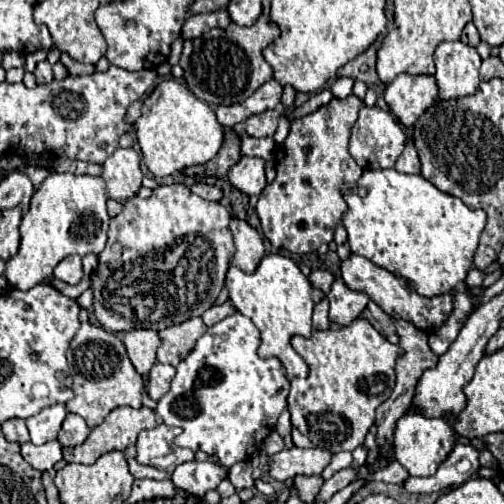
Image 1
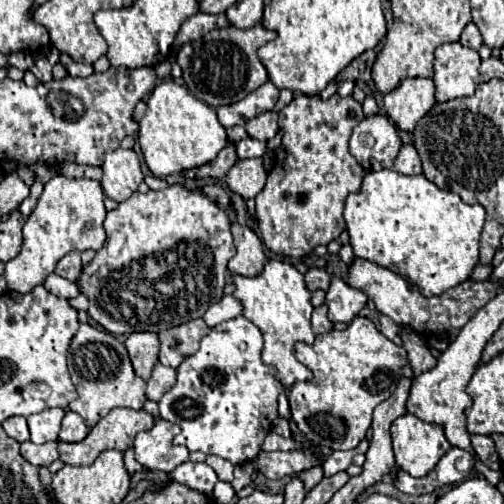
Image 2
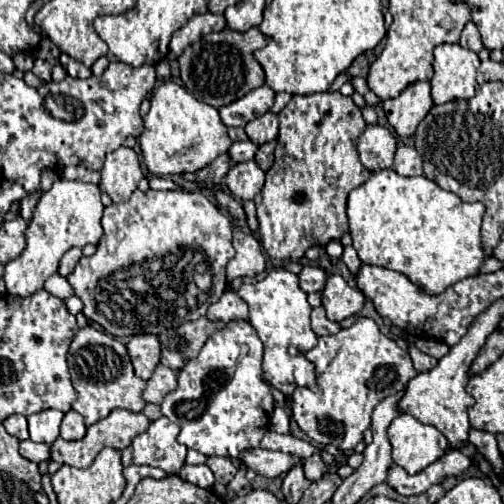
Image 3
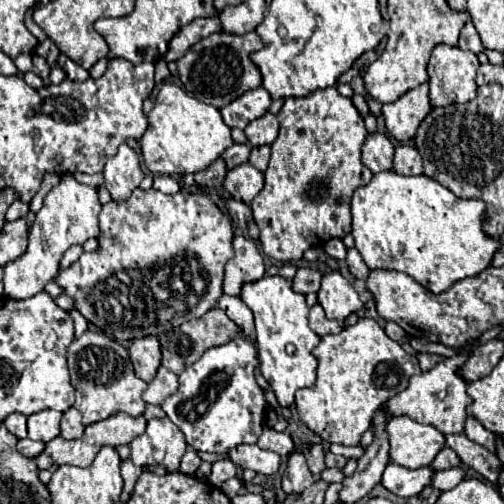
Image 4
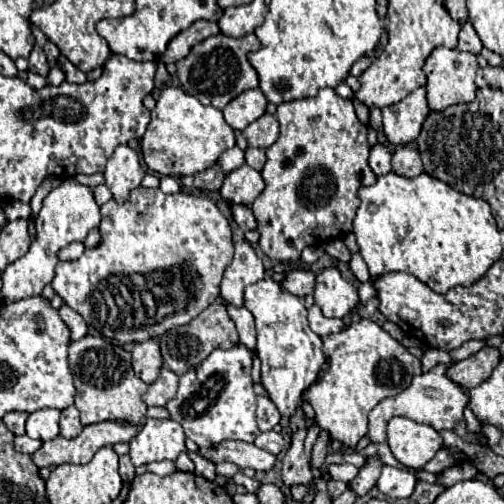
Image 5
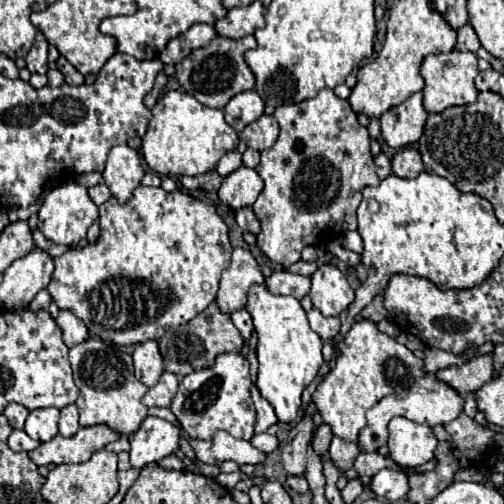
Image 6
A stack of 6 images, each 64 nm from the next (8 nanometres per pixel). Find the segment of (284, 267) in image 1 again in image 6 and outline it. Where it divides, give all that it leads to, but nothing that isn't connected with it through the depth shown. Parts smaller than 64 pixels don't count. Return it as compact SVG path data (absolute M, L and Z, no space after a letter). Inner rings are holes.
M252 284L246 310L258 334L258 390L274 406L280 422L294 422L300 414L300 396L322 366L322 340L308 326L306 312L294 296L276 296L264 284Z

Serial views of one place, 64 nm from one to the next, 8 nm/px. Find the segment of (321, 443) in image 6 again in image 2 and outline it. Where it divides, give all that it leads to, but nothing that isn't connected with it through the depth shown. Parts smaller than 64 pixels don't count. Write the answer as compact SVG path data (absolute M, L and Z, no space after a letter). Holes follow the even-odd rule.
M318 466L318 468L312 468L312 470L306 470L306 472L300 472L298 474L298 478L304 482L304 490L306 492L310 492L322 478L324 478L324 474L322 474L322 468Z

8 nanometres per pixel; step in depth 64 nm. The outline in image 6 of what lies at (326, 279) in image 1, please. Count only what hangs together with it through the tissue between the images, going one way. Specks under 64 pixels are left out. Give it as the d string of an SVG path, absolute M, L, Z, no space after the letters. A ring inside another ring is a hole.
M276 270L270 278L266 278L266 286L270 292L290 294L290 296L296 296L298 300L302 300L310 292L310 284L312 284L310 276L292 274L286 270Z

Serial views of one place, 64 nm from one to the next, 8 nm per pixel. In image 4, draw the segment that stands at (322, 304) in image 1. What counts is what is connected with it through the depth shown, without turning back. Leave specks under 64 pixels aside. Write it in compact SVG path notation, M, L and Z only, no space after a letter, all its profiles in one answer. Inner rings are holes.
M316 304L310 308L310 328L318 334L318 336L326 336L326 334L338 334L344 328L342 320L328 320L322 306Z

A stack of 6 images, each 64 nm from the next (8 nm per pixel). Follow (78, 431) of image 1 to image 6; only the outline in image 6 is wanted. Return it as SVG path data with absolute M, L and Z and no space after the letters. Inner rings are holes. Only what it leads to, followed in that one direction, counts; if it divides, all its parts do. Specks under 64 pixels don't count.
M70 404L70 406L66 406L66 408L60 410L58 434L70 438L70 436L74 436L78 430L80 430L80 424L78 424L78 408L76 408L76 404Z

